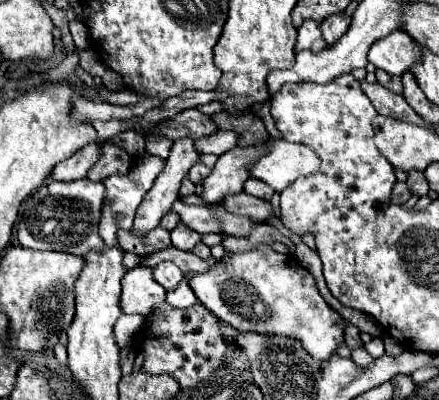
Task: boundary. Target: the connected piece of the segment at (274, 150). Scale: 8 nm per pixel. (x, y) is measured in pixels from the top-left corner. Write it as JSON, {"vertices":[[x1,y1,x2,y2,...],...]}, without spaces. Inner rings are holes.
{"vertices":[[270,139,268,153,250,169,252,175,268,183,278,193,298,177,306,177,320,169,320,159,308,145,288,143,284,139]]}

